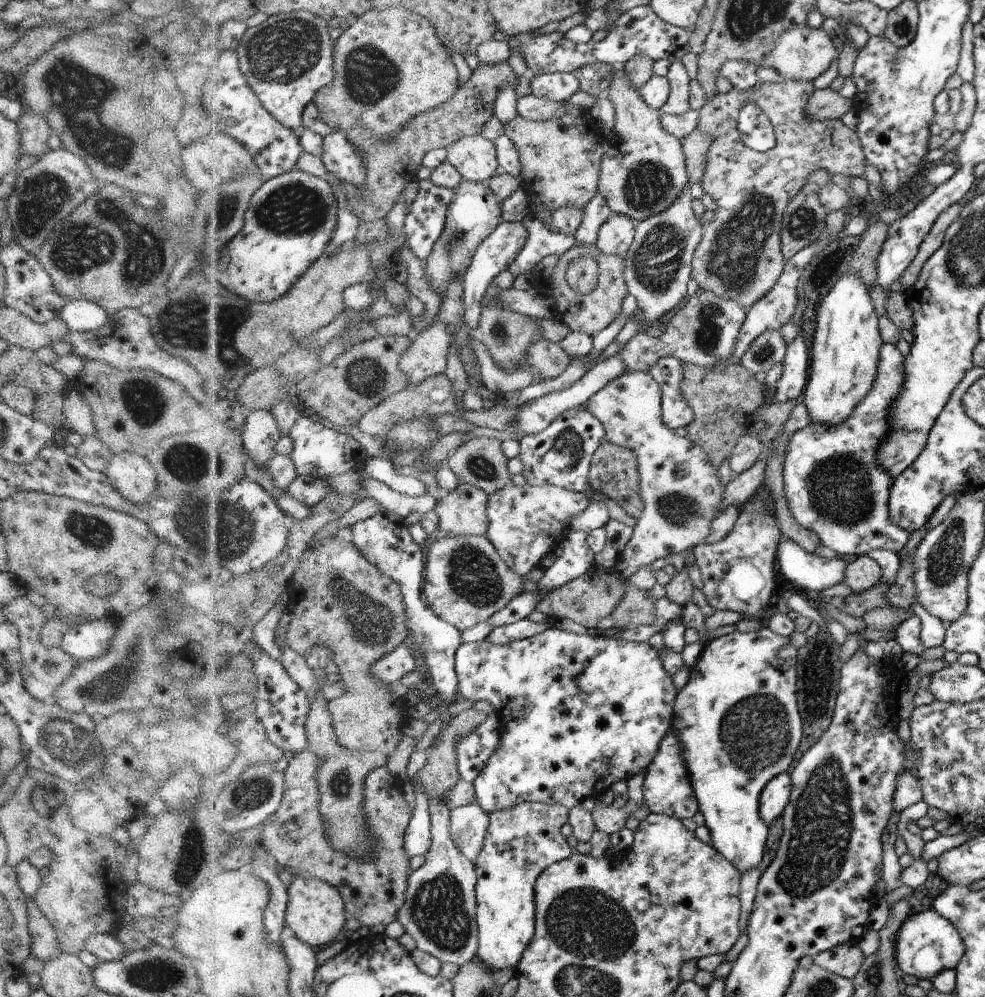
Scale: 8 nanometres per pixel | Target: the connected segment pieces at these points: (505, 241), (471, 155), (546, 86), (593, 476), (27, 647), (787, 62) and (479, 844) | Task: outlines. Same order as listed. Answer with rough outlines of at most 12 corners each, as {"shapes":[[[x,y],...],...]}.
{"shapes":[[[501,221],[463,275],[463,320],[477,332],[482,300],[528,240],[521,221]],[[463,137],[448,150],[462,180],[500,170],[494,142]],[[571,73],[527,74],[532,95],[566,103],[585,87]],[[605,440],[591,459],[590,488],[638,519],[634,451]],[[17,597],[2,610],[19,631],[25,690],[49,702],[80,660],[44,647],[41,608]],[[823,29],[786,30],[766,67],[815,81],[840,51]],[[476,801],[452,810],[451,834],[475,863],[489,815]]]}

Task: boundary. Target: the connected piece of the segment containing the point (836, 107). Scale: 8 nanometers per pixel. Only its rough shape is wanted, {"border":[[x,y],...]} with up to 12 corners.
{"border":[[829,87],[815,90],[807,102],[812,121],[842,119],[854,101]]}

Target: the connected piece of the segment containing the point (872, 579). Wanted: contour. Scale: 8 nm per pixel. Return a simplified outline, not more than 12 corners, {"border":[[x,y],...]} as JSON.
{"border":[[860,555],[847,564],[841,584],[858,593],[878,585],[878,562]]}

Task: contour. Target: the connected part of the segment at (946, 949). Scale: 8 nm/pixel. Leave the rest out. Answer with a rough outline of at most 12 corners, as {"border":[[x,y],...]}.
{"border":[[934,909],[908,916],[896,936],[899,974],[930,981],[966,948]]}

